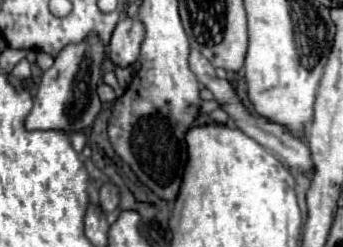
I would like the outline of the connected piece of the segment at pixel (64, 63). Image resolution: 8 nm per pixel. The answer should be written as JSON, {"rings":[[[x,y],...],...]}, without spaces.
{"rings":[[[90,35],[86,43],[80,43],[78,47],[64,47],[58,57],[54,59],[54,65],[44,71],[42,81],[34,93],[34,107],[30,115],[26,117],[26,129],[28,131],[66,131],[66,133],[78,133],[84,129],[90,129],[96,115],[102,109],[102,99],[98,97],[98,81],[102,79],[102,61],[104,61],[102,43],[98,43],[96,35]]]}

